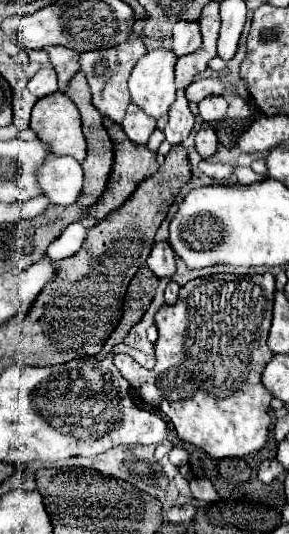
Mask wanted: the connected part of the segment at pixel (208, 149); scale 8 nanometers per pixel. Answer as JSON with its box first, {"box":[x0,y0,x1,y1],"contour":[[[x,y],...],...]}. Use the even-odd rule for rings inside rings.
{"box":[196,123,218,157],"contour":[[[202,123],[202,127],[196,133],[196,151],[202,157],[210,157],[216,153],[216,145],[218,145],[216,133],[212,131],[212,127],[208,123]]]}

